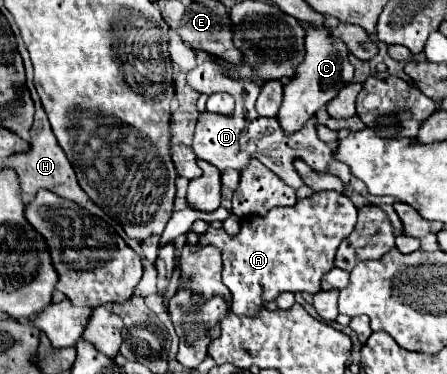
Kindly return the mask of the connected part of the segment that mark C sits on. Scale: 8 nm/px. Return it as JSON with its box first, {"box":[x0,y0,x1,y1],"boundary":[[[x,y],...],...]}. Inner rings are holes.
{"box":[278,28,354,136],"boundary":[[[308,28],[306,32],[306,58],[298,66],[298,74],[284,86],[284,102],[278,110],[278,122],[286,136],[296,134],[302,126],[354,76],[354,68],[348,62],[348,48],[344,42],[330,36],[330,28]]]}

